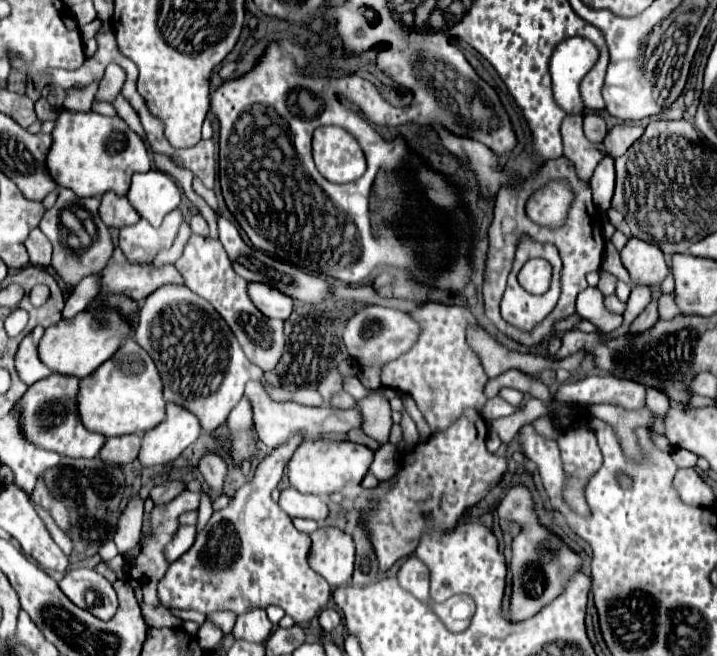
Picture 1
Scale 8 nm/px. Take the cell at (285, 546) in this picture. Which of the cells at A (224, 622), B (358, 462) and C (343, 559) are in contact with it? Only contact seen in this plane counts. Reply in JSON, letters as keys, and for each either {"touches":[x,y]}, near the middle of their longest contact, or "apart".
{"A":{"touches":[223,610]},"B":{"touches":[289,459]},"C":{"touches":[313,569]}}

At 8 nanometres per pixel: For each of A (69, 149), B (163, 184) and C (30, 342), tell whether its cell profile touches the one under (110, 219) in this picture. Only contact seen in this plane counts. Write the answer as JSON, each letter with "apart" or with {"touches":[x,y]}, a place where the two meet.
{"A":{"touches":[114,192]},"B":{"touches":[133,207]},"C":"apart"}

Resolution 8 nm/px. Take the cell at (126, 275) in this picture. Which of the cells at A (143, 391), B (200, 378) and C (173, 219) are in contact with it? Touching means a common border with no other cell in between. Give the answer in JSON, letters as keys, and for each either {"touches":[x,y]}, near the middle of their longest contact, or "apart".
{"A":"apart","B":{"touches":[159,287]},"C":{"touches":[129,260]}}

